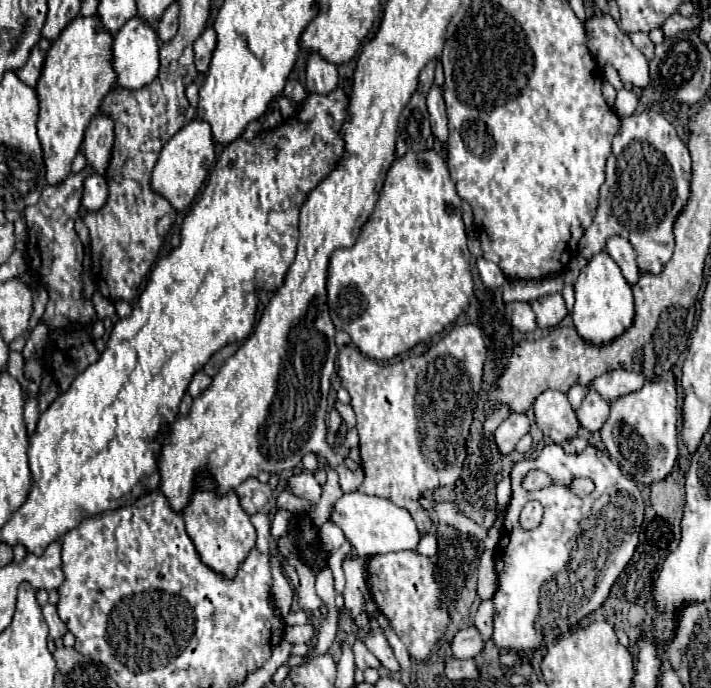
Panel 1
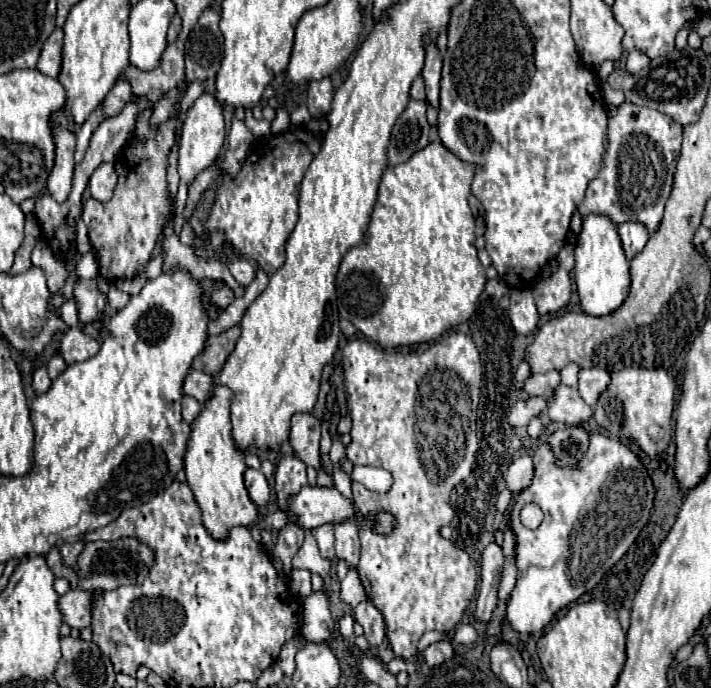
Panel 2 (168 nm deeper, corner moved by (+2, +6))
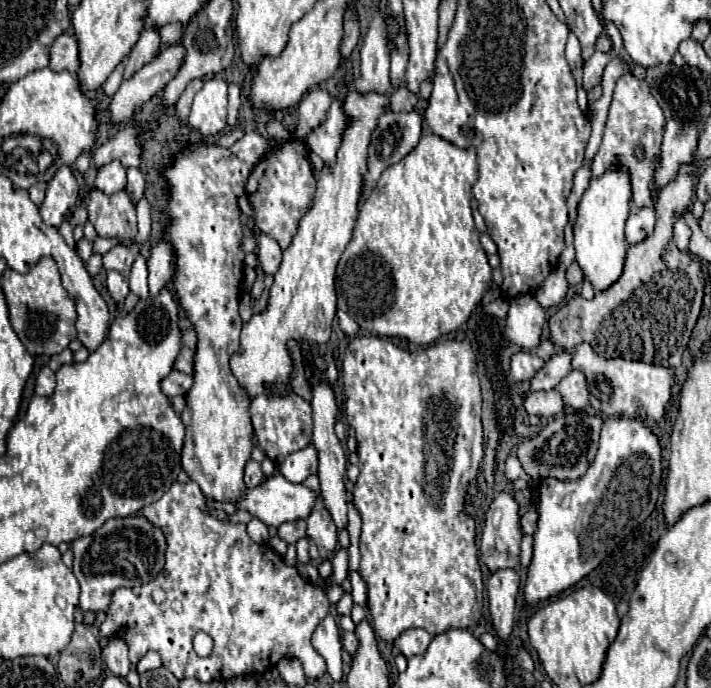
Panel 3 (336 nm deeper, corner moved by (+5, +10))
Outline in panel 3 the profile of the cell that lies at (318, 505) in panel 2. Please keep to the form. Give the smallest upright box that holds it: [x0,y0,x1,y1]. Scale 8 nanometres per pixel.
[236,472,316,526]

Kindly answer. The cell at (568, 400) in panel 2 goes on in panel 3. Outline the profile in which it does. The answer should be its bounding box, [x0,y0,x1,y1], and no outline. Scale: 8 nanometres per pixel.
[524,390,564,418]

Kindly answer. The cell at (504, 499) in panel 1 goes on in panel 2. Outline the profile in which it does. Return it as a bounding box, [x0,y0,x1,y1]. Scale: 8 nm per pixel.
[505,456,533,496]

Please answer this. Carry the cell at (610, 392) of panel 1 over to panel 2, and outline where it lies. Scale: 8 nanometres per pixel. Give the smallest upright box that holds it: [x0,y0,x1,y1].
[579,368,611,406]

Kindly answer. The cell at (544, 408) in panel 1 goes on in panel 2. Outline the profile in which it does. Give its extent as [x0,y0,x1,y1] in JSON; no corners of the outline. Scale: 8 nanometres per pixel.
[523,370,559,402]

